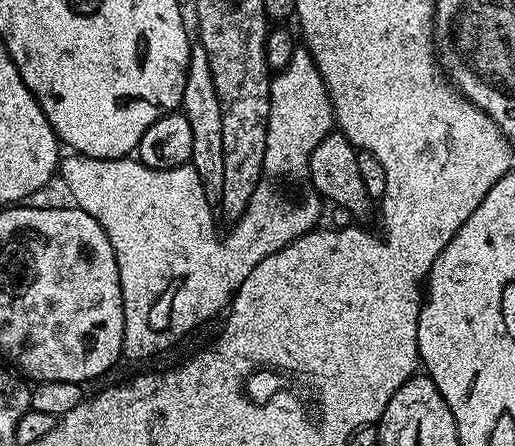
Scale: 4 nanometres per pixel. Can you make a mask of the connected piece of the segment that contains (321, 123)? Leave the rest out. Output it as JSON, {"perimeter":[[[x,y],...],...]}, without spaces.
{"perimeter":[[[298,45],[285,70],[276,74],[269,85],[269,120],[265,142],[264,174],[273,179],[285,179],[297,175],[309,166],[315,145],[334,130],[333,104],[329,102],[329,90],[323,77],[304,46]]]}

